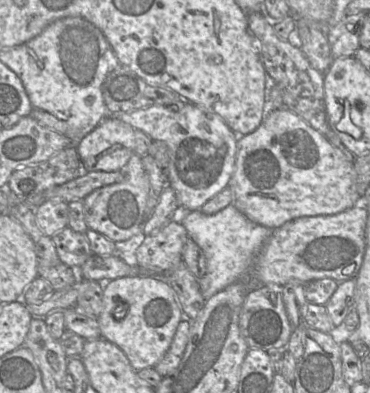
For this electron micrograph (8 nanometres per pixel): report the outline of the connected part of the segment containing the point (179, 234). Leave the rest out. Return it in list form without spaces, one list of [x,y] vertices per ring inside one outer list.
[[[171,220],[152,235],[144,236],[131,259],[142,271],[162,274],[183,263],[183,248],[188,238],[182,223]]]

